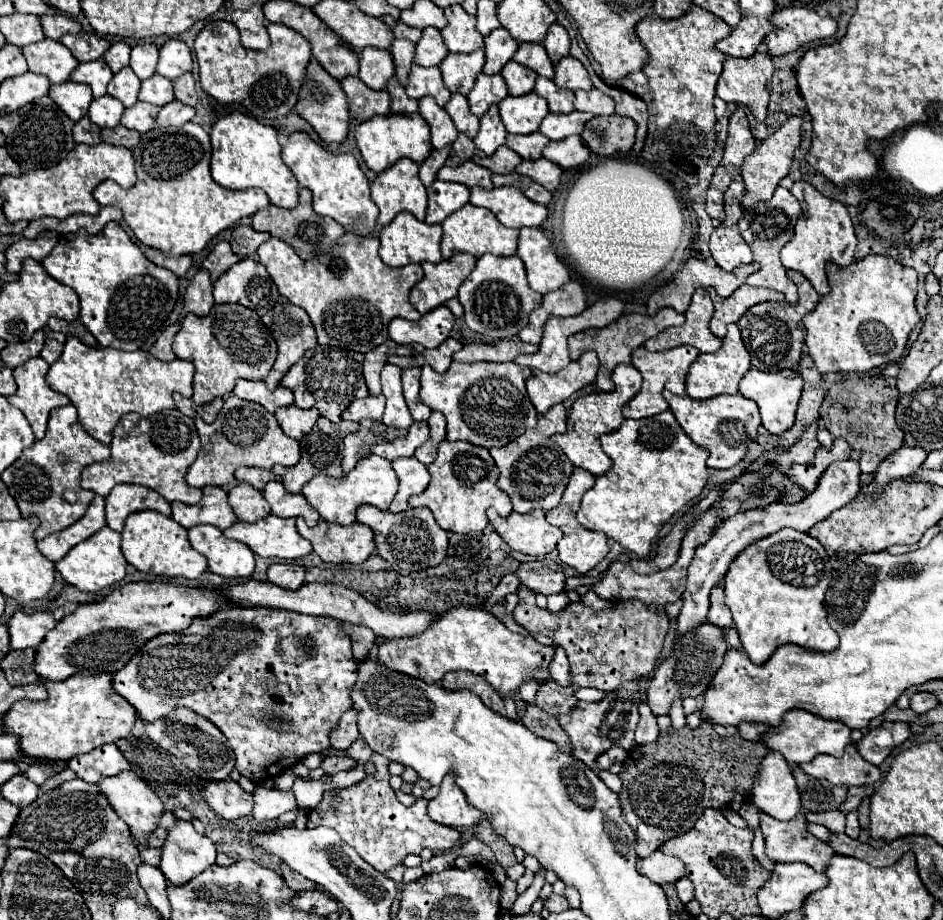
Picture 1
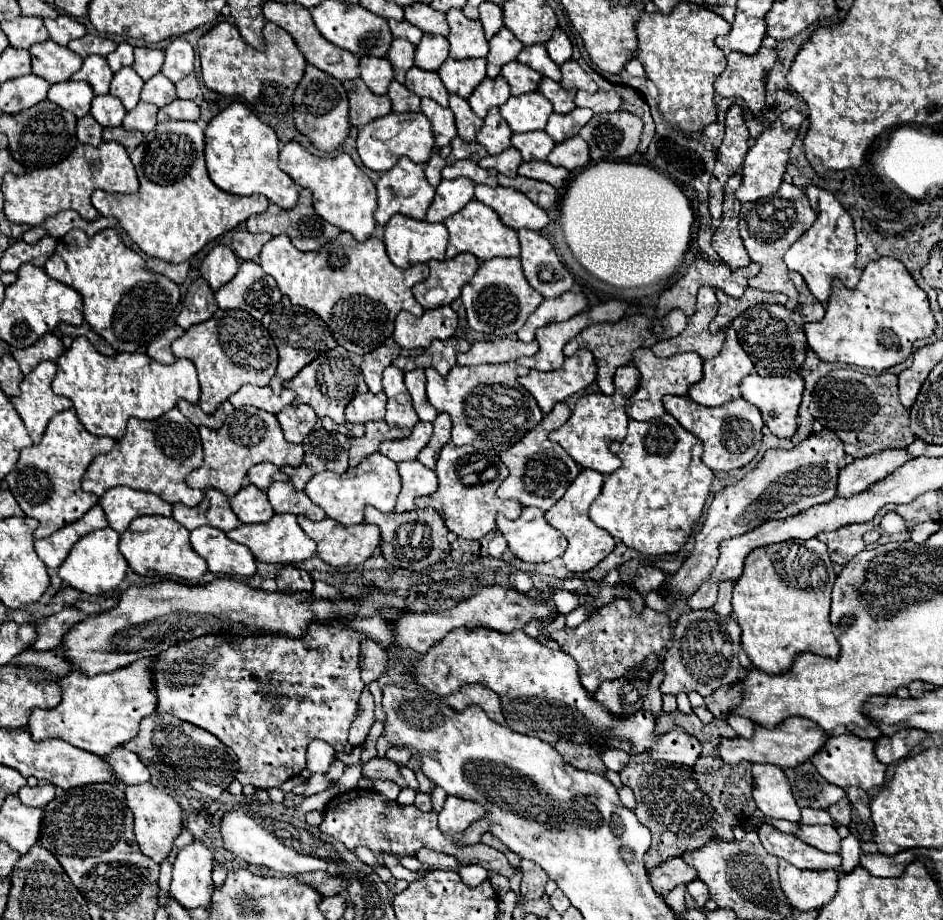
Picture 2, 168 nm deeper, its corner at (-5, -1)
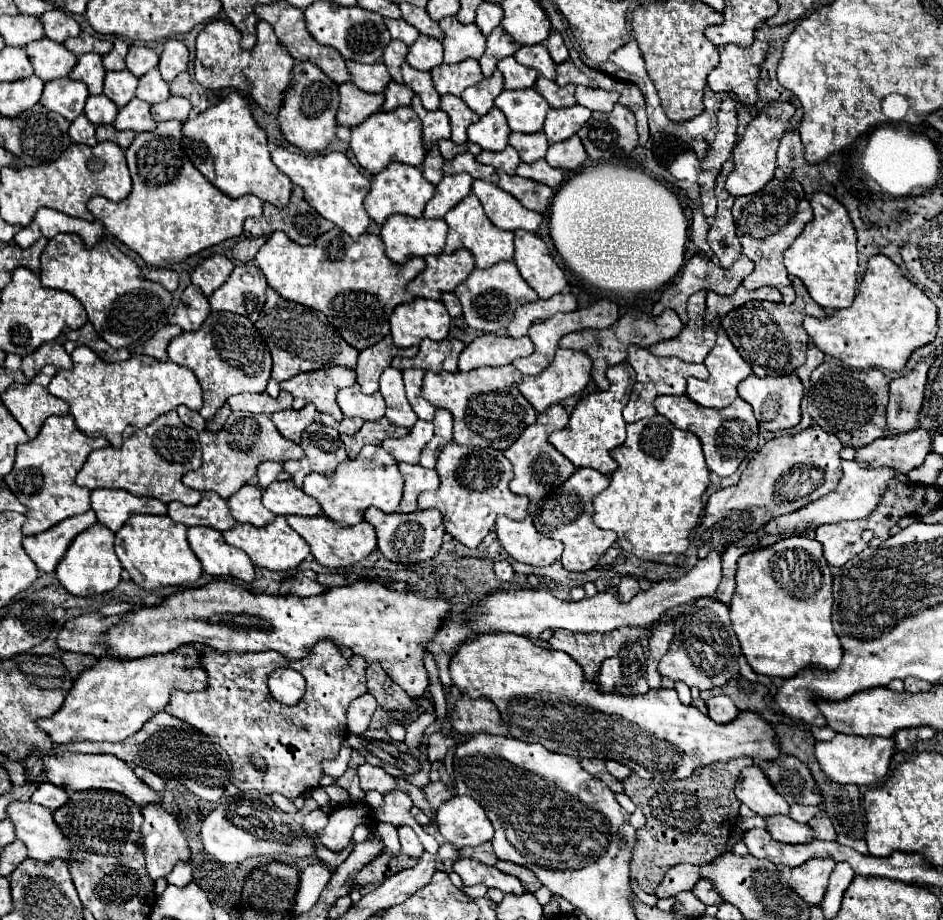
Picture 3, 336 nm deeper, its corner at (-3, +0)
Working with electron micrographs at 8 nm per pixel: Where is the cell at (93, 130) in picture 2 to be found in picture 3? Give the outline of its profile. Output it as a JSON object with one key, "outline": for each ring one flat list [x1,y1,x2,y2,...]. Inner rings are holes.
{"outline":[[83,114,77,116,71,122,69,136,71,136,73,142,79,142,79,144,87,144,87,146,95,146,97,144,97,140,95,140,95,126]]}

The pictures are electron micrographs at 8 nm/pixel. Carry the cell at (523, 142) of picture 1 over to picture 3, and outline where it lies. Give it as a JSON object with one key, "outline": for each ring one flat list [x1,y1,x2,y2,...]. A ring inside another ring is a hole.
{"outline":[[511,132,509,144,519,152,523,162,535,162,539,158,545,158,547,148,549,148,547,136,543,132,535,132,535,134]]}

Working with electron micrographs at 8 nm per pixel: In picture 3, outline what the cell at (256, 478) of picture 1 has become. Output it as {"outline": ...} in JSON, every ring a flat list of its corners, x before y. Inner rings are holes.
{"outline":[[263,462,259,466,259,470,257,470,257,478,259,478,261,488,265,490,271,482,275,482,275,480,287,480,291,476,283,470,283,464,279,464,279,462]]}

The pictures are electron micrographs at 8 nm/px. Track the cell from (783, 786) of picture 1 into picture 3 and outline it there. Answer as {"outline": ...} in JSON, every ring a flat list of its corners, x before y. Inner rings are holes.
{"outline":[[747,766,741,770,741,776,735,784,735,796,759,816,789,814,789,804,781,794,775,792,775,788,771,788,759,766]]}

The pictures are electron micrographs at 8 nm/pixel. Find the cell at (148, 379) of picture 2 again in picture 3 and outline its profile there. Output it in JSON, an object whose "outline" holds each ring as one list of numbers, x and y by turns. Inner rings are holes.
{"outline":[[87,346,75,348,71,360,73,368,59,370,47,390,69,404,81,432,87,436,103,436,111,446,121,446,121,434,127,426,145,428,157,416,167,414,181,404,191,410,201,410,203,398,197,378,189,368,171,360,161,362,151,356,133,354,129,360,109,366]]}

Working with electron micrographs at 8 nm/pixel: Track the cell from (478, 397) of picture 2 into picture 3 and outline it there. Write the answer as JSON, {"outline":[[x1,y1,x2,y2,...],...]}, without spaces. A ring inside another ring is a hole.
{"outline":[[513,366,477,368,471,372,425,372,423,398,435,408,445,408,453,414,453,442,461,446,491,446,497,450,509,448,521,432,537,420,535,408,517,390,521,374]]}

